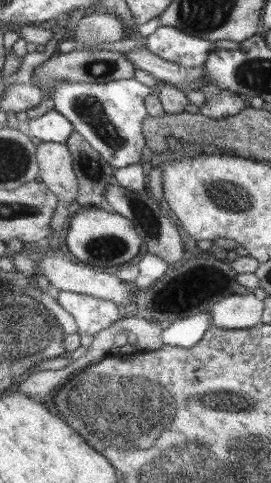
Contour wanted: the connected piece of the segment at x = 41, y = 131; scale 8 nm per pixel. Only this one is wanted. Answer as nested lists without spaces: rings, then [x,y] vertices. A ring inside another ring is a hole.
[[[53,109],[30,119],[27,123],[27,131],[42,143],[65,144],[73,130],[69,121]]]

